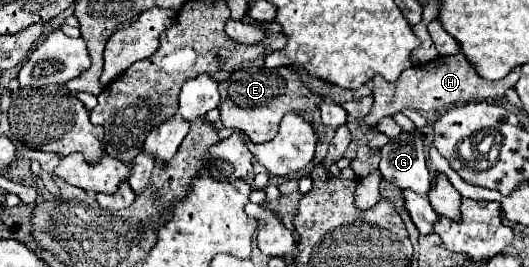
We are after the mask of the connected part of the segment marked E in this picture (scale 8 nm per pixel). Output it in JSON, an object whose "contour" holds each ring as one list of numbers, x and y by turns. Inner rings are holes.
{"contour":[[288,67,278,69,242,69,230,75,226,81,218,83,220,89,220,121,224,127,244,131,252,143,266,143,274,139,278,125,286,111,298,111,308,121,312,119,312,111,324,101,322,97,310,93,306,85,300,81,298,73]]}

